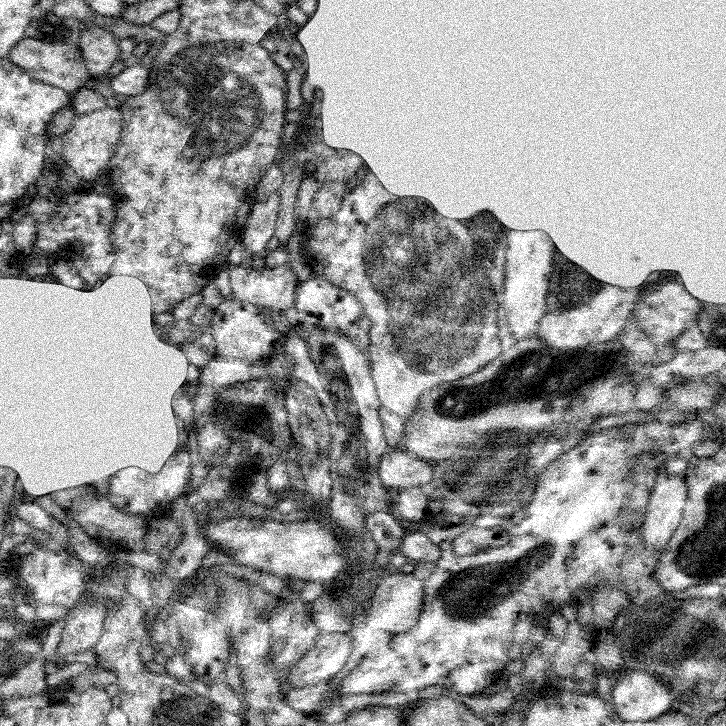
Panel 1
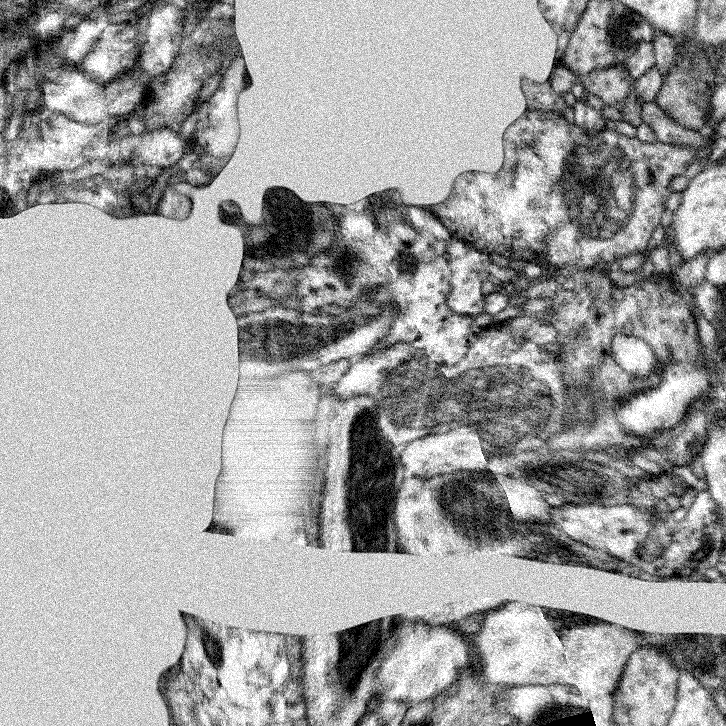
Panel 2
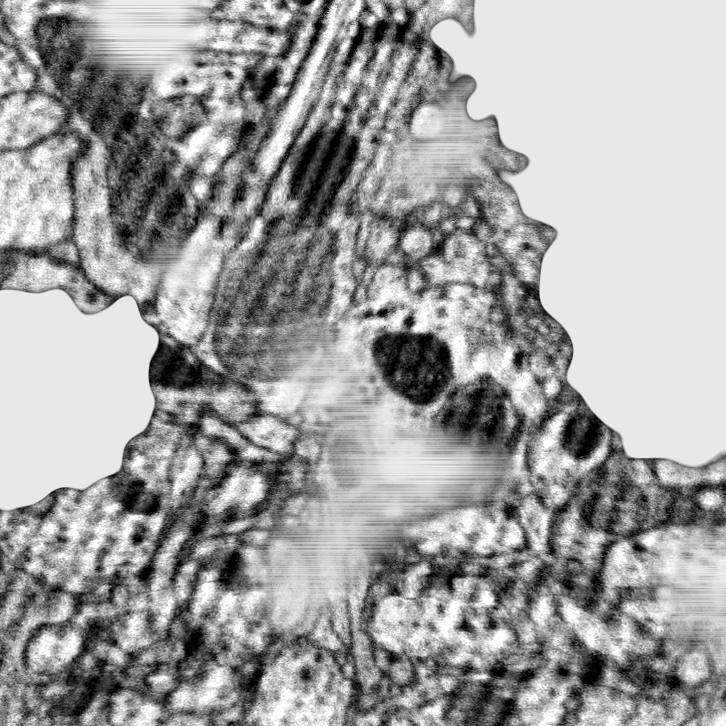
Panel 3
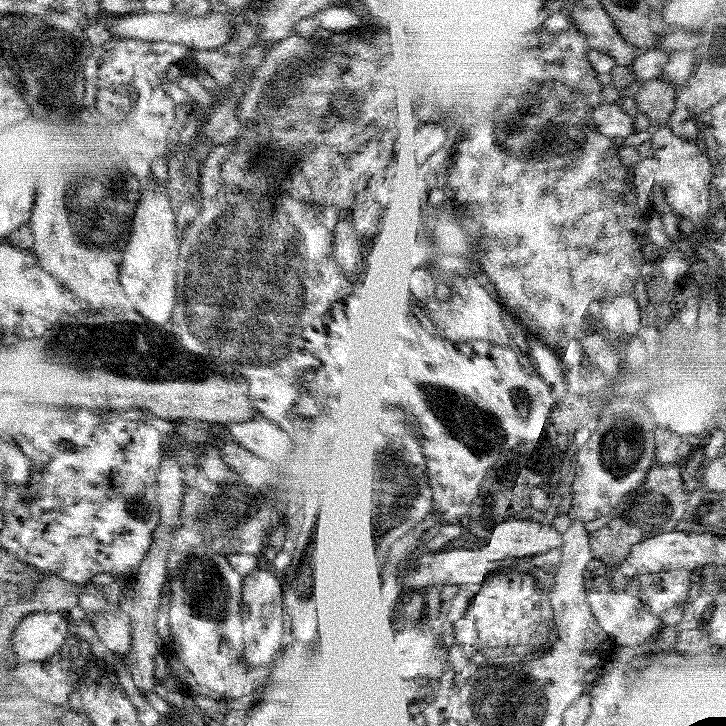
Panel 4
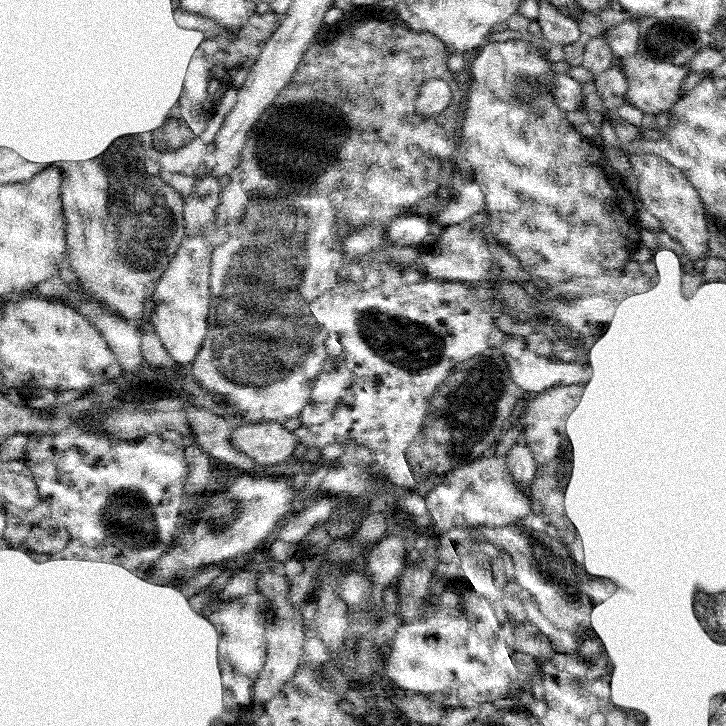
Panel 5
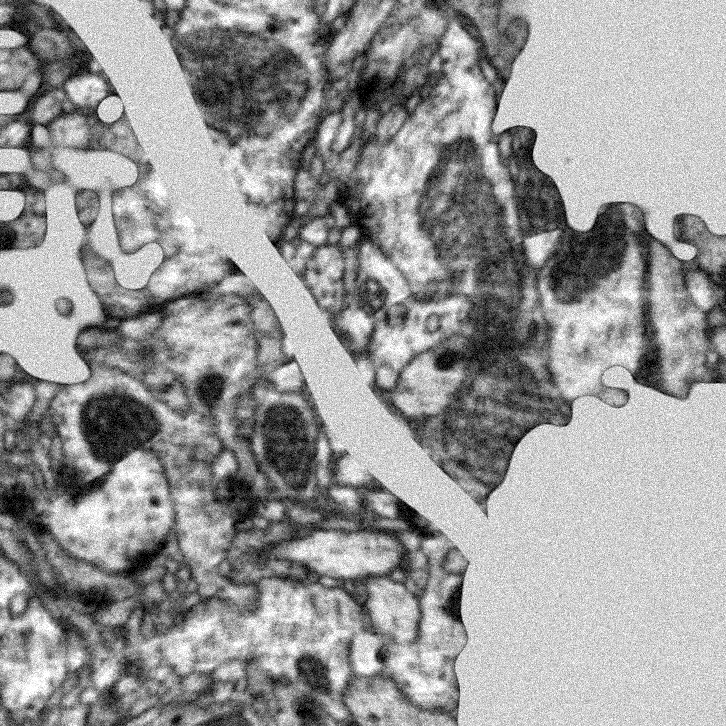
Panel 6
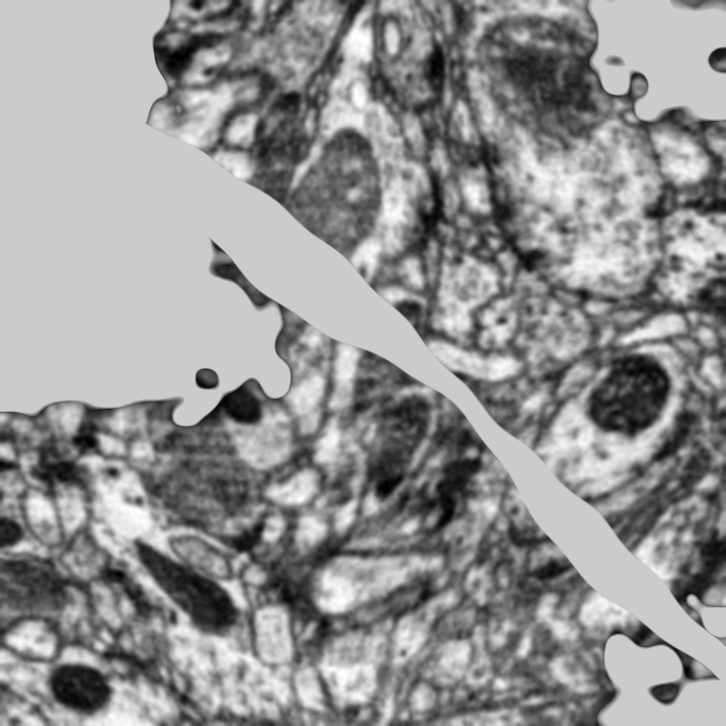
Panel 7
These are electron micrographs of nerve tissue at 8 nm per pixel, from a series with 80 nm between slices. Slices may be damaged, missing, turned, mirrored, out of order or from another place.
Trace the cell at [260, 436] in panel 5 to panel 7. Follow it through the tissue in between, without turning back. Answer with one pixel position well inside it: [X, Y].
[298, 488]

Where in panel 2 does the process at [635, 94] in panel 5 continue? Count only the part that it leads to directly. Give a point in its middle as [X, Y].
[588, 48]

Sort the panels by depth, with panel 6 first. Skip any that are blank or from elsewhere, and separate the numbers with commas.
6, 7, 1, 2, 4, 3, 5

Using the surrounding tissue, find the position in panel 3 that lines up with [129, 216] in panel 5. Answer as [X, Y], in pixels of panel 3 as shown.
[136, 195]

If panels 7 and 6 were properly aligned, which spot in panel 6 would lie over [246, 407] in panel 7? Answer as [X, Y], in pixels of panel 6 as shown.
[451, 360]

